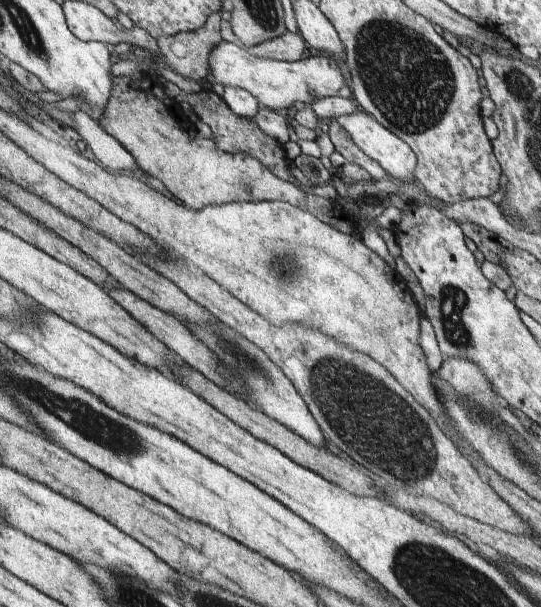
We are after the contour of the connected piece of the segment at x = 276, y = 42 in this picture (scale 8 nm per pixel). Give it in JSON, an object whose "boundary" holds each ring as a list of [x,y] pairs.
{"boundary":[[[287,31],[283,37],[263,42],[262,45],[251,46],[251,54],[260,58],[274,59],[277,61],[296,61],[302,59],[305,49],[305,40],[299,33]]]}

